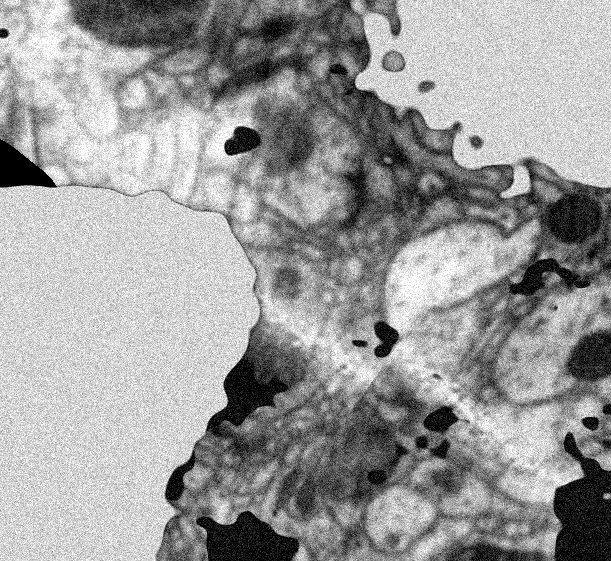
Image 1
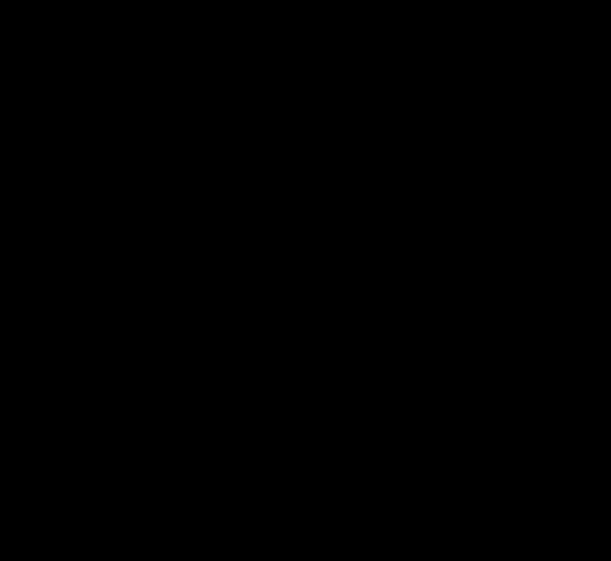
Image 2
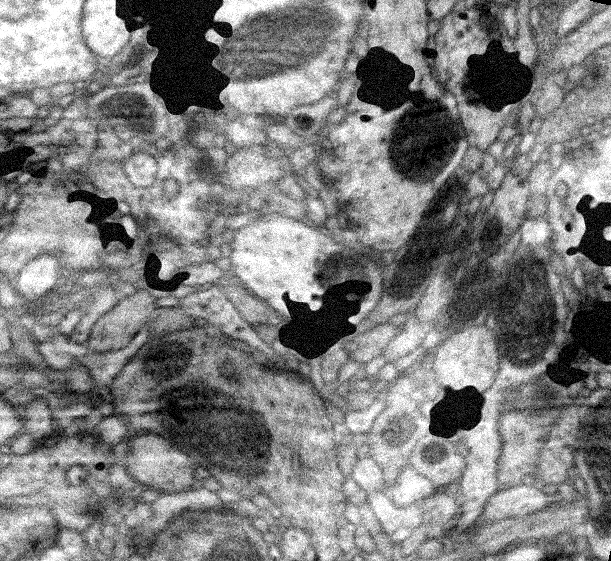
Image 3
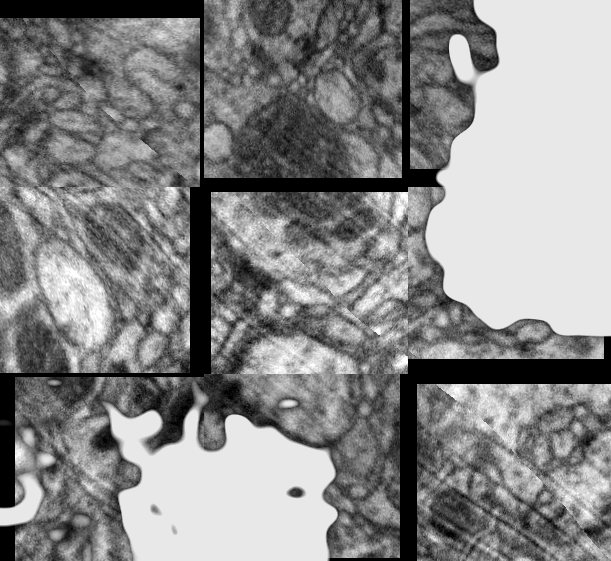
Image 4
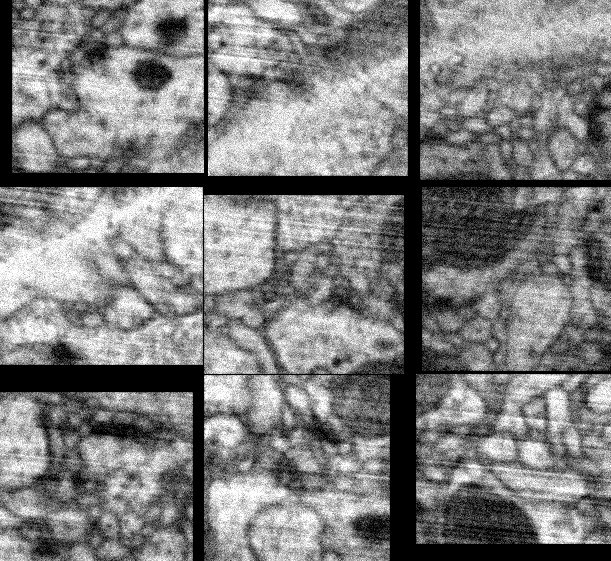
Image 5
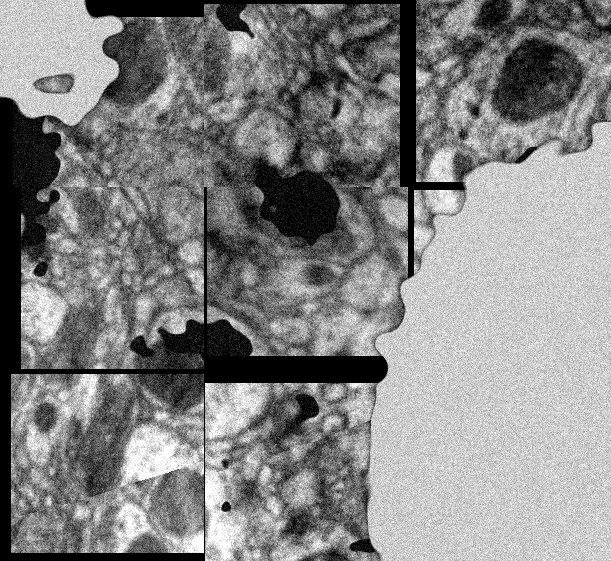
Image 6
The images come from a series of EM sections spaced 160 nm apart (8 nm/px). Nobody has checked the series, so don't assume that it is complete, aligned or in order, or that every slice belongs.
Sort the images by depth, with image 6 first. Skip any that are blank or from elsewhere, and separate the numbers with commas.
6, 3, 4, 1, 5

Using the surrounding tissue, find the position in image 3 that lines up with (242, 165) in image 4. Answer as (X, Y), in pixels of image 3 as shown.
(278, 437)

